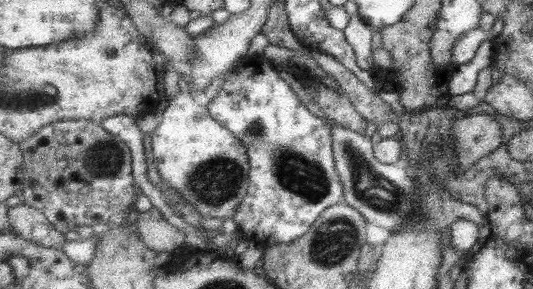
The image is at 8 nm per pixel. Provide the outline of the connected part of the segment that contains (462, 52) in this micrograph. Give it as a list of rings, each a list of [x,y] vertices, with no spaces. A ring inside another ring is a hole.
[[[496,18],[492,31],[484,31],[484,29],[478,27],[464,34],[464,36],[460,36],[454,42],[454,48],[452,48],[452,64],[458,67],[470,63],[476,57],[478,48],[480,48],[482,43],[497,37],[504,26],[504,20]]]

